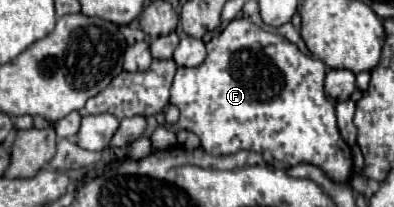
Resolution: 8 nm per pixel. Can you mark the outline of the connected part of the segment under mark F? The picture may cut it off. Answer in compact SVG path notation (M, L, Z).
M248 18L232 20L208 44L208 56L202 66L178 68L170 90L170 102L180 108L180 118L170 126L172 132L194 132L202 148L214 156L254 150L274 168L290 168L300 162L316 164L334 182L346 182L352 176L352 154L342 140L336 124L332 100L324 92L324 62L310 58L280 34L268 34Z

